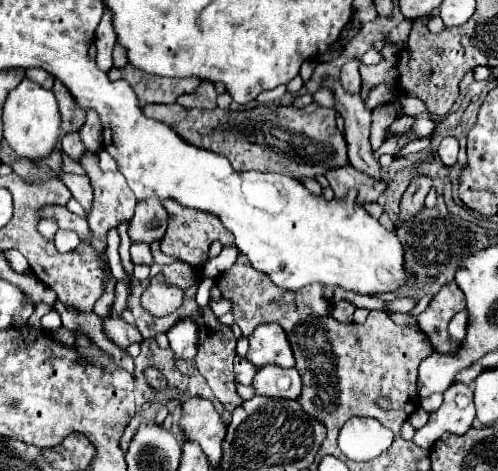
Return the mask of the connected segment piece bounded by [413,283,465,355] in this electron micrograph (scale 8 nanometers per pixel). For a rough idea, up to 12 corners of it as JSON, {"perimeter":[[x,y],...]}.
{"perimeter":[[447,283],[423,313],[417,327],[441,355],[459,349],[447,325],[465,309],[465,295]]}

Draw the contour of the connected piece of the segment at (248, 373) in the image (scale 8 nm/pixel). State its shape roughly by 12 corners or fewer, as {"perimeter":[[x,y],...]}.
{"perimeter":[[235,359],[235,383],[249,385],[257,367]]}

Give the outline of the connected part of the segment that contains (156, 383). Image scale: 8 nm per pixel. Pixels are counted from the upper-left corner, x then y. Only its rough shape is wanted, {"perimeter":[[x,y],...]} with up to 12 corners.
{"perimeter":[[157,369],[145,371],[147,383],[157,391],[167,389],[167,381]]}

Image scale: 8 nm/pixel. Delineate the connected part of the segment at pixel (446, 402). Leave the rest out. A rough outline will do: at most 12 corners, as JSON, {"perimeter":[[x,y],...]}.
{"perimeter":[[453,383],[441,407],[415,431],[431,449],[445,433],[463,435],[475,419],[473,389]]}

